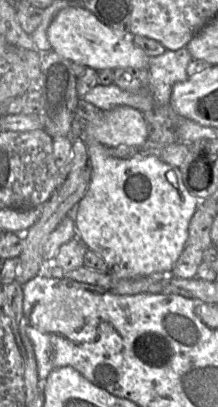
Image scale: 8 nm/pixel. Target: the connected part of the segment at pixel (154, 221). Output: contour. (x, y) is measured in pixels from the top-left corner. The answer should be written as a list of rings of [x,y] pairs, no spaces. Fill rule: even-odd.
[[[84,135],[83,140],[87,144],[88,157],[90,158],[91,180],[84,197],[74,210],[77,237],[85,243],[88,249],[93,250],[103,258],[108,266],[109,273],[118,278],[133,279],[148,276],[153,273],[171,272],[186,247],[189,236],[189,224],[192,216],[200,205],[200,200],[192,195],[184,185],[180,169],[163,162],[156,156],[129,159],[115,158],[108,153],[106,146],[95,139]]]

